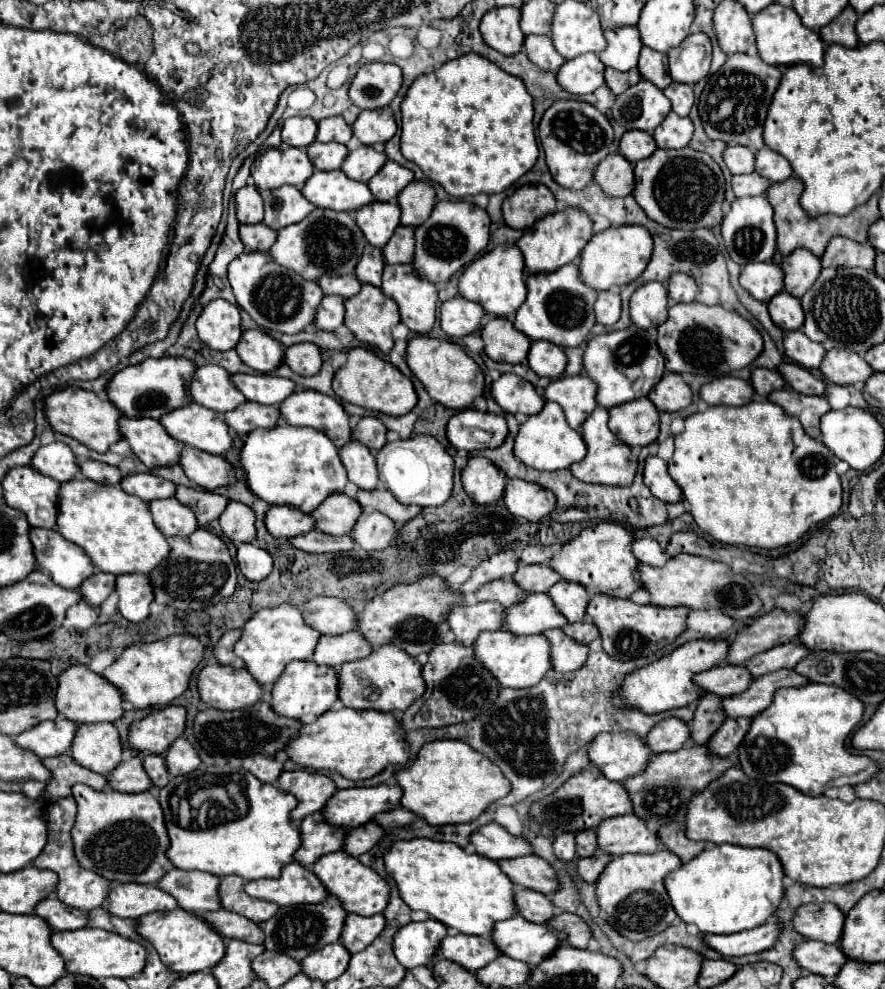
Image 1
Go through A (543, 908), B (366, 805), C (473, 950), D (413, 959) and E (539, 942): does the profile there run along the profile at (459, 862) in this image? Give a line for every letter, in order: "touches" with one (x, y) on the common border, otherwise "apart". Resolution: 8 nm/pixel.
A: touches (515, 901)
B: apart
C: touches (470, 934)
D: touches (442, 923)
E: touches (501, 921)

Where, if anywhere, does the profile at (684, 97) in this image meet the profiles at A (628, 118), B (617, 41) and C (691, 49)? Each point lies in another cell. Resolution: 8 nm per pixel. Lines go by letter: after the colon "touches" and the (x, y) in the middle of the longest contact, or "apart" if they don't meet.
A: touches (668, 99)
B: apart
C: touches (683, 82)

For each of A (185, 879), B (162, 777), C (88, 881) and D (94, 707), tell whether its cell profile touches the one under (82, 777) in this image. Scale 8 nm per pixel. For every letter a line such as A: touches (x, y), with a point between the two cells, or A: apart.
A: apart
B: apart
C: touches (58, 799)
D: apart

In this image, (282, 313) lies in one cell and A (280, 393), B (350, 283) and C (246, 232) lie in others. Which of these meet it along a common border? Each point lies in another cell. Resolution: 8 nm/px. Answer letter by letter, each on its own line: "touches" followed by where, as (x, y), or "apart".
A: apart
B: touches (320, 288)
C: touches (257, 250)

